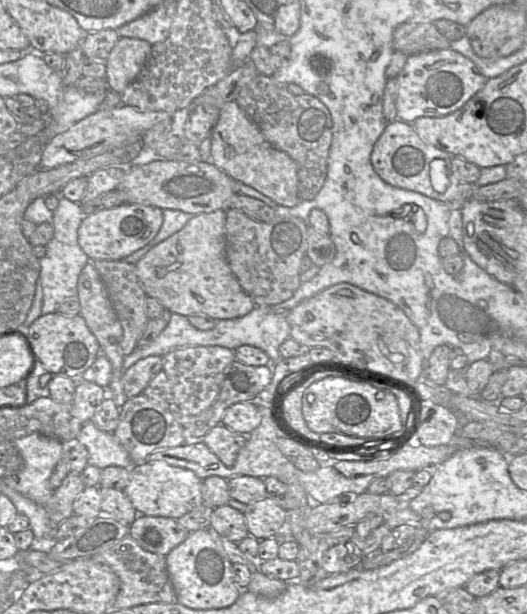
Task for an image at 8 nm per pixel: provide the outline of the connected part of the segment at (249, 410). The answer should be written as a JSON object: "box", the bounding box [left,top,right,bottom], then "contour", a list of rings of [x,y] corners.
{"box":[221,402,261,435],"contour":[[[239,402],[228,407],[221,424],[234,433],[249,435],[261,423],[261,414],[257,404]]]}

